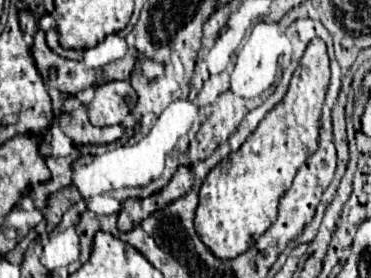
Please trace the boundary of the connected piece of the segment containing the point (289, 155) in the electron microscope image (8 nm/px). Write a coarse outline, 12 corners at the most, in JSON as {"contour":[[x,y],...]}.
{"contour":[[312,40],[284,100],[198,192],[194,226],[236,258],[318,148],[330,64]]}

